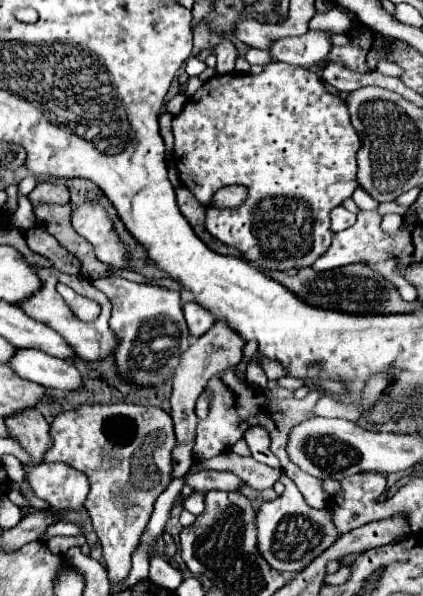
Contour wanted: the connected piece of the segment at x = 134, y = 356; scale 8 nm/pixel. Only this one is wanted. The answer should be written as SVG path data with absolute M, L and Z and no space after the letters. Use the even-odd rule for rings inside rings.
M106 276L106 278L98 278L92 282L100 292L104 292L110 302L112 302L112 318L110 318L110 326L116 332L116 336L120 338L120 348L116 350L116 364L118 364L118 372L124 380L134 382L138 386L160 386L164 384L168 378L172 378L178 362L180 362L180 354L188 348L188 326L182 314L182 300L180 300L180 292L174 290L166 290L162 286L152 286L152 284L136 284L118 276Z

